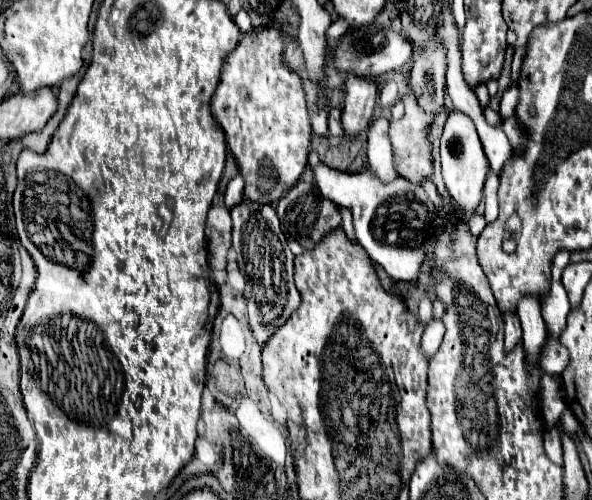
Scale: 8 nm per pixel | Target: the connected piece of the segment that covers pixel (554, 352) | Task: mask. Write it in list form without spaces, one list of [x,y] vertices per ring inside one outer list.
[[[548,338],[546,342],[546,348],[542,350],[542,370],[544,372],[550,372],[550,374],[562,374],[562,370],[568,366],[568,350],[558,344],[558,342],[552,342]]]

